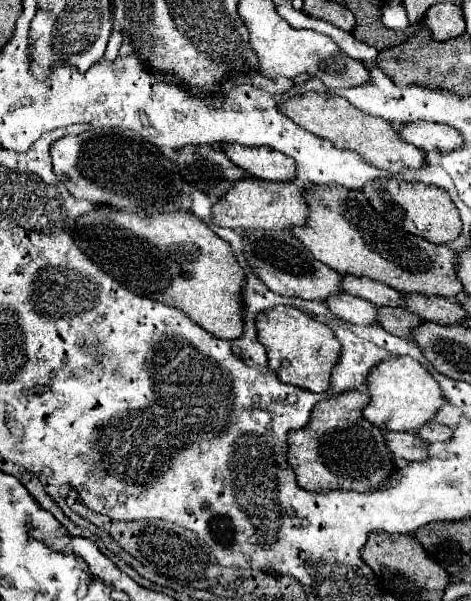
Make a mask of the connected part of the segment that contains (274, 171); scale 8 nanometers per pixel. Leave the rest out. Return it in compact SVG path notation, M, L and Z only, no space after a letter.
M224 144L222 150L252 178L262 178L268 182L290 182L296 178L294 160L290 160L282 152L274 152L272 148L242 148L240 144Z

